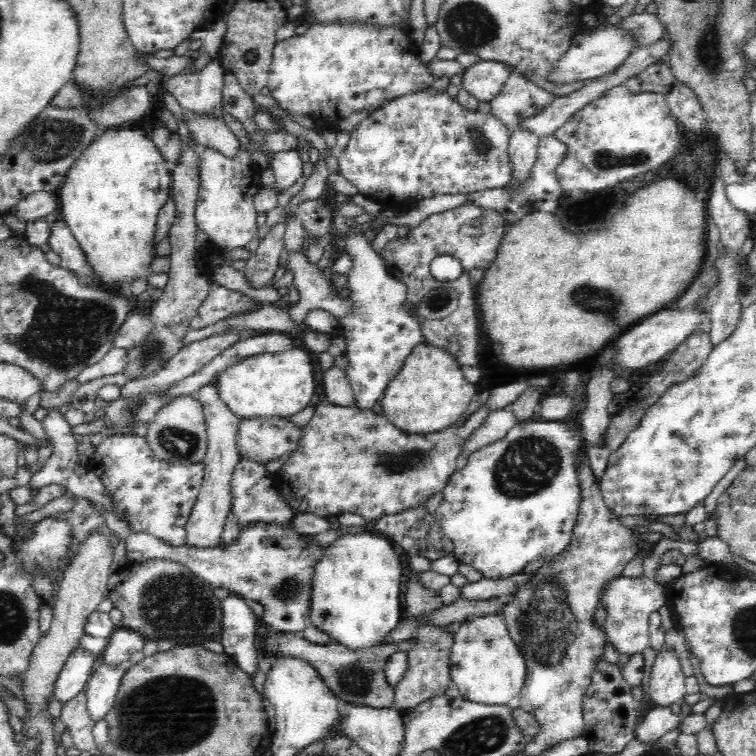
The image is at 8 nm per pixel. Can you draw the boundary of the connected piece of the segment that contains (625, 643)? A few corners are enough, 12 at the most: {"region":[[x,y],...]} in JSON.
{"region":[[654,579],[606,582],[606,640],[620,654],[648,646],[648,620],[667,602]]}

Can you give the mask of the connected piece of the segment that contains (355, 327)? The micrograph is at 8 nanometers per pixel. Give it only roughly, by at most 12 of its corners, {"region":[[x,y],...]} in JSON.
{"region":[[349,231],[340,318],[353,406],[370,410],[424,340],[372,238]]}

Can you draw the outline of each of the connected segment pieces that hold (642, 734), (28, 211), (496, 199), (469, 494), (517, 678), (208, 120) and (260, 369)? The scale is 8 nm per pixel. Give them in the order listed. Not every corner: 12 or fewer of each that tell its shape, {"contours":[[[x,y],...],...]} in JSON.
{"contours":[[[653,706],[640,719],[635,737],[656,750],[660,737],[681,729],[683,717]],[[42,190],[23,198],[11,213],[36,222],[58,212],[57,195]],[[538,141],[527,179],[468,195],[467,202],[518,222],[562,196],[556,167],[567,146]],[[517,422],[434,512],[453,555],[508,578],[570,545],[580,428]],[[500,615],[462,624],[450,677],[466,700],[516,702],[526,666]],[[223,119],[184,122],[201,149],[233,157],[240,142]],[[308,351],[257,354],[217,375],[237,416],[294,416],[316,388]]]}

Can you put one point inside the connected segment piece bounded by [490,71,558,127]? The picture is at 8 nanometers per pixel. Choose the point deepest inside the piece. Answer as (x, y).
(518, 99)

